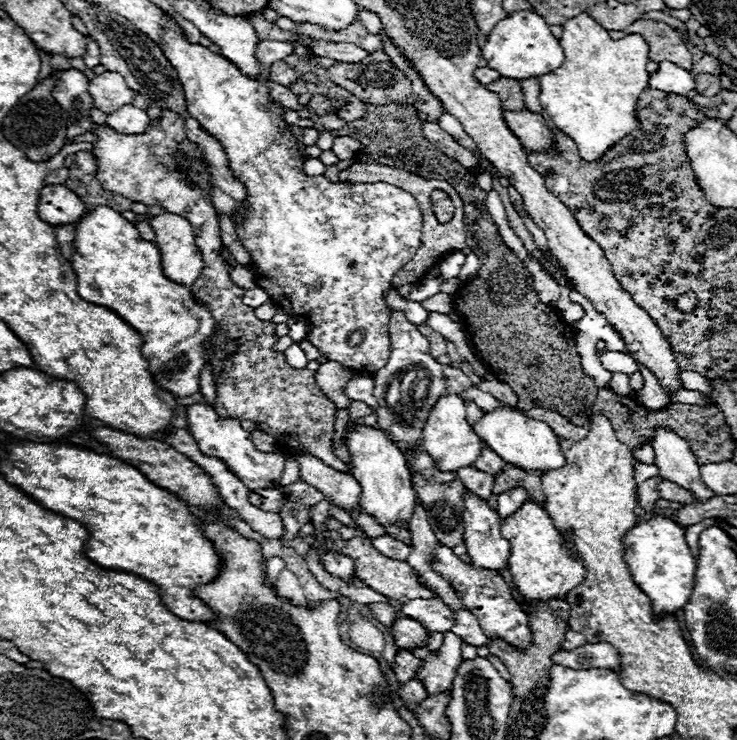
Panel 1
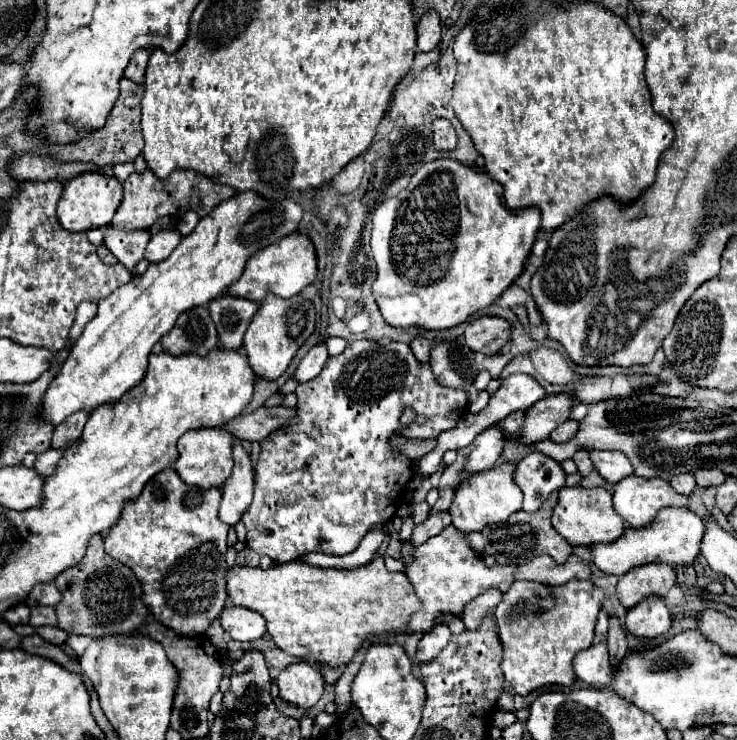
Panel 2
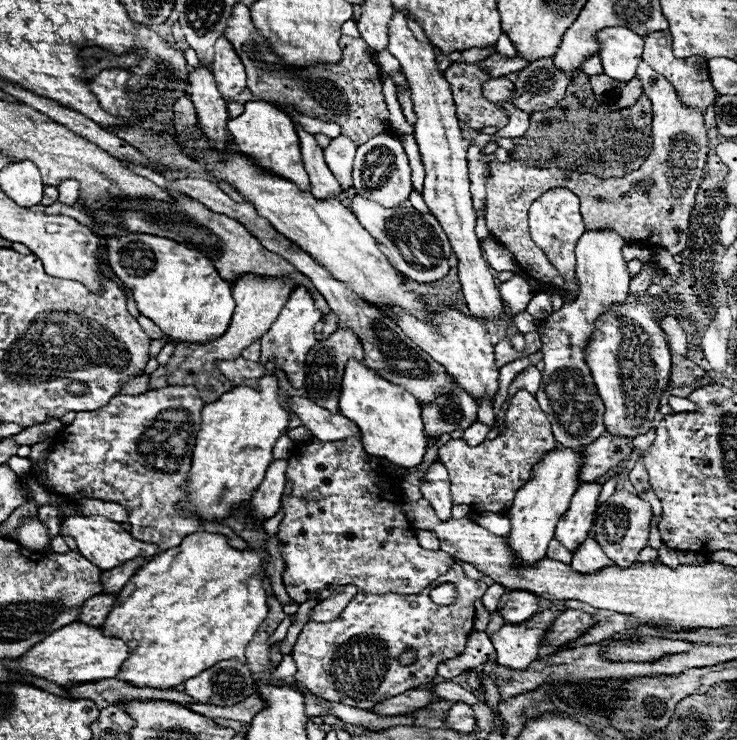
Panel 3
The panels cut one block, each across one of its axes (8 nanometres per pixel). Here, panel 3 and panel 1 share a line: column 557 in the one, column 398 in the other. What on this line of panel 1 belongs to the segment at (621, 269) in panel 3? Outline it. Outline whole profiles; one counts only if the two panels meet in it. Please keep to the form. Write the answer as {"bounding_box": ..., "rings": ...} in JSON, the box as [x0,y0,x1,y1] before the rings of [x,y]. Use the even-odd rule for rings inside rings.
{"bounding_box":[374,310,474,444],"rings":[[[402,310],[390,314],[390,358],[384,368],[376,372],[374,378],[374,398],[378,400],[378,424],[388,432],[392,442],[422,444],[422,428],[428,418],[430,408],[442,394],[462,394],[468,386],[474,386],[470,378],[452,366],[438,364],[430,354],[430,342],[410,324]]]}

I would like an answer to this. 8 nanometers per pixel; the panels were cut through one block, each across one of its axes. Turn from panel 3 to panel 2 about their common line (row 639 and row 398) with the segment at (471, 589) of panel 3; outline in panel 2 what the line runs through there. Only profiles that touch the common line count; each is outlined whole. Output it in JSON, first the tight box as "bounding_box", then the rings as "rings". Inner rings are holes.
{"bounding_box":[242,340,468,564],"rings":[[[356,340],[356,342],[348,344],[346,350],[340,356],[330,356],[330,360],[326,362],[326,366],[322,368],[322,372],[314,380],[304,382],[304,384],[298,384],[296,396],[298,396],[298,406],[296,406],[298,414],[292,420],[292,424],[286,426],[286,428],[282,428],[282,430],[278,430],[276,434],[270,434],[264,442],[260,442],[262,452],[260,452],[260,458],[258,458],[258,464],[256,464],[254,500],[252,500],[250,508],[242,516],[242,522],[244,522],[246,530],[248,530],[246,544],[254,552],[258,552],[260,556],[270,556],[276,564],[284,564],[284,562],[290,562],[290,560],[298,560],[298,558],[302,558],[304,554],[310,554],[310,552],[324,552],[324,554],[332,554],[332,556],[342,556],[342,554],[354,552],[356,546],[360,544],[360,540],[364,538],[364,534],[372,526],[384,524],[384,522],[388,522],[390,518],[396,516],[396,510],[400,506],[398,502],[402,502],[404,492],[408,488],[408,482],[412,480],[410,460],[404,458],[402,454],[390,452],[388,438],[394,432],[400,432],[406,438],[420,438],[420,440],[436,438],[440,432],[452,430],[458,424],[458,420],[464,416],[464,412],[468,410],[466,408],[468,406],[468,394],[466,392],[460,392],[460,390],[454,390],[454,388],[446,388],[446,386],[436,384],[430,366],[418,362],[414,358],[410,346],[404,344],[404,342],[386,342],[384,344],[384,342],[378,342],[378,340]],[[406,408],[412,408],[416,412],[416,420],[412,424],[408,424],[408,426],[402,426],[400,424],[400,416],[402,416],[402,412]]]}

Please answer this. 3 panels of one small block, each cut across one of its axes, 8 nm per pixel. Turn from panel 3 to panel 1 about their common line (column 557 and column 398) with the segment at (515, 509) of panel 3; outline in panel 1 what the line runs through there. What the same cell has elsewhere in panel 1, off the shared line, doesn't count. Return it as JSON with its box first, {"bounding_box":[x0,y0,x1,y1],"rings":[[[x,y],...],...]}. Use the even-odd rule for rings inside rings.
{"bounding_box":[348,426,416,528],"rings":[[[358,426],[358,430],[348,436],[348,452],[354,462],[352,476],[358,480],[362,488],[362,494],[358,498],[358,508],[378,518],[378,524],[382,524],[384,528],[398,522],[408,526],[410,516],[414,514],[416,492],[410,482],[410,470],[408,470],[406,458],[396,448],[396,444],[382,430]]]}

